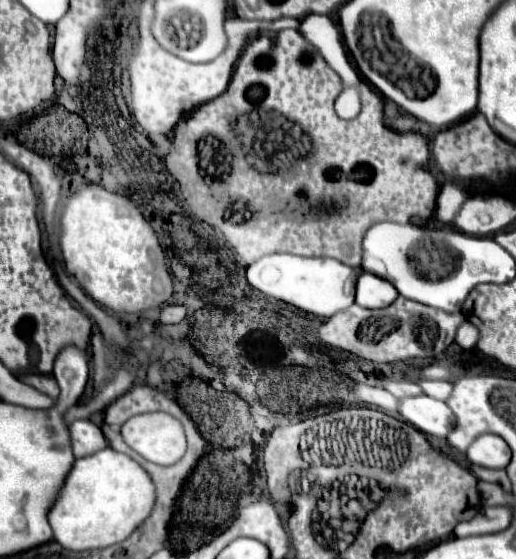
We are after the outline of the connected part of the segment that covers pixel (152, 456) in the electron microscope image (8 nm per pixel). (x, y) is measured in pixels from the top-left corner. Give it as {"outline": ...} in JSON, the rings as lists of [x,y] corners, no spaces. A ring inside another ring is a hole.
{"outline":[[[162,411],[130,417],[122,425],[122,437],[144,459],[158,465],[174,465],[186,453],[182,423]]]}

